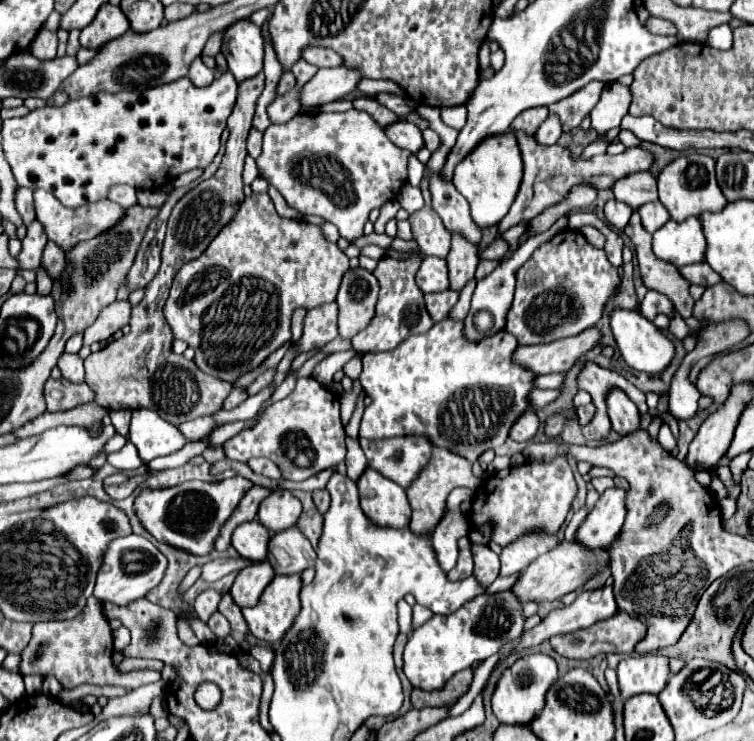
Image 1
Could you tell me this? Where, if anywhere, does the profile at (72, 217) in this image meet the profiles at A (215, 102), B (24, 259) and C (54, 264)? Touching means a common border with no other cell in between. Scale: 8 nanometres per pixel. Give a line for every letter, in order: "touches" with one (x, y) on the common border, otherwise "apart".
A: touches (62, 203)
B: touches (43, 228)
C: touches (57, 245)

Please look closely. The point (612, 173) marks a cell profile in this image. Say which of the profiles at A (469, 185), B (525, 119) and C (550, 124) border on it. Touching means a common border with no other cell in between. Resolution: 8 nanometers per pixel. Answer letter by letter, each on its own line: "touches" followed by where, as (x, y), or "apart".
A: touches (520, 179)
B: touches (524, 131)
C: touches (543, 143)

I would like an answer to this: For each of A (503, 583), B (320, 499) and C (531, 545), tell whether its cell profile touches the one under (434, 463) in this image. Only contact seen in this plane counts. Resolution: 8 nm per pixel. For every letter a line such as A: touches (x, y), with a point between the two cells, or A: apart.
A: apart
B: apart
C: apart

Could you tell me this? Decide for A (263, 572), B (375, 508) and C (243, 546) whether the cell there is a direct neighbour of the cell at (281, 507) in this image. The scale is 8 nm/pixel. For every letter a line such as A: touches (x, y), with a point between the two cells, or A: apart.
A: apart
B: apart
C: touches (264, 526)

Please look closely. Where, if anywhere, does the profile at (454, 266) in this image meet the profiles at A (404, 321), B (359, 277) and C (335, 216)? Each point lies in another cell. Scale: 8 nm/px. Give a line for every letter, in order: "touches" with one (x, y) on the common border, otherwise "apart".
A: apart
B: apart
C: apart

